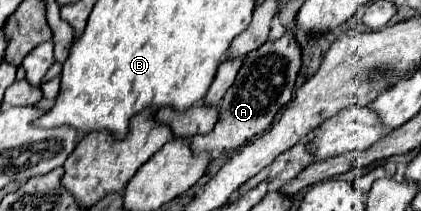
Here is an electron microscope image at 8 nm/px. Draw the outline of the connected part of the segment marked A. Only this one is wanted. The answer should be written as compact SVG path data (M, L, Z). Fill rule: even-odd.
M285 30L285 34L277 40L267 40L261 48L247 54L247 60L243 64L243 58L225 58L217 70L217 76L205 96L205 104L217 104L221 116L215 124L215 128L207 134L197 134L191 140L191 148L195 152L225 152L235 150L243 146L247 140L251 140L257 134L263 134L275 120L275 114L289 104L295 78L301 66L301 46L295 40L295 34L291 30ZM237 76L237 80L235 80ZM235 80L235 84L233 84ZM227 92L227 94L225 94Z

